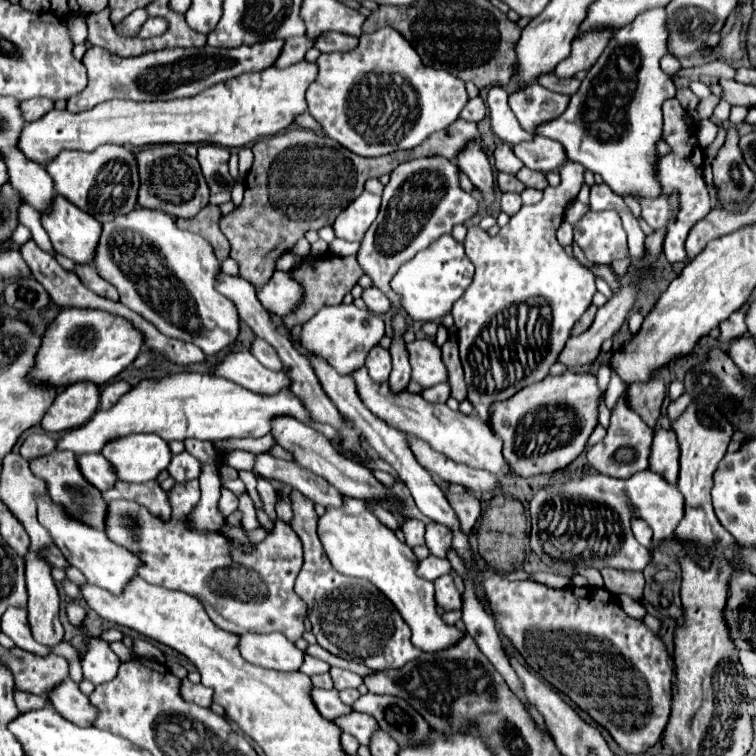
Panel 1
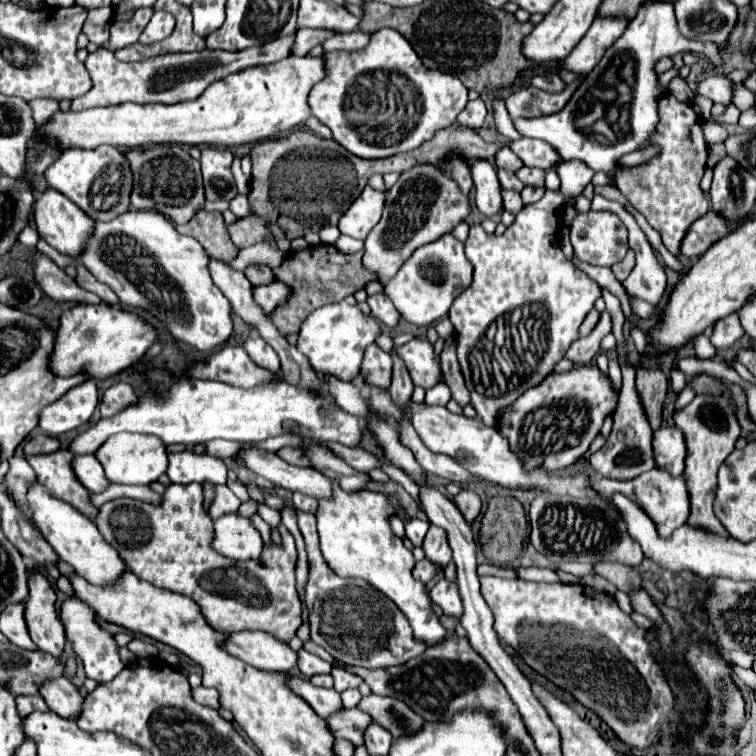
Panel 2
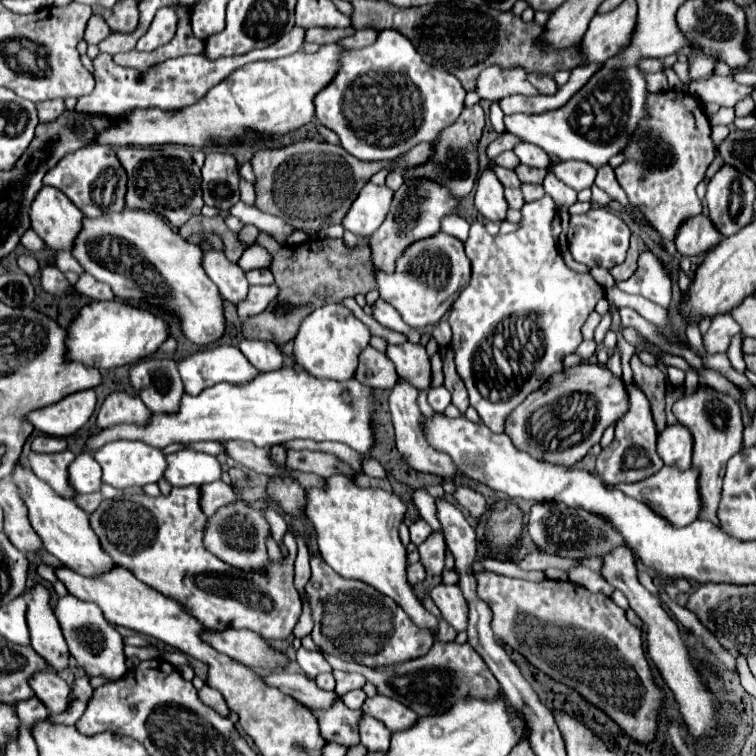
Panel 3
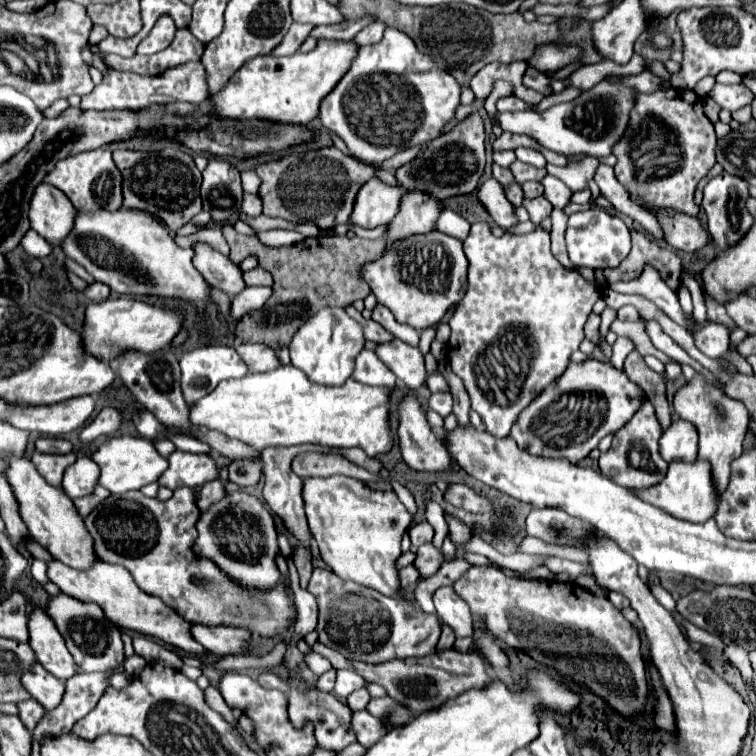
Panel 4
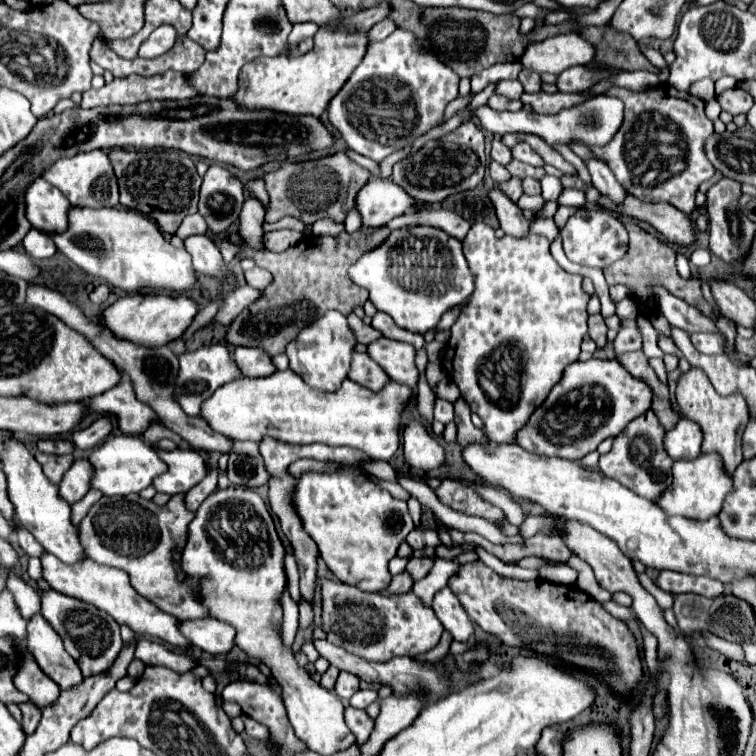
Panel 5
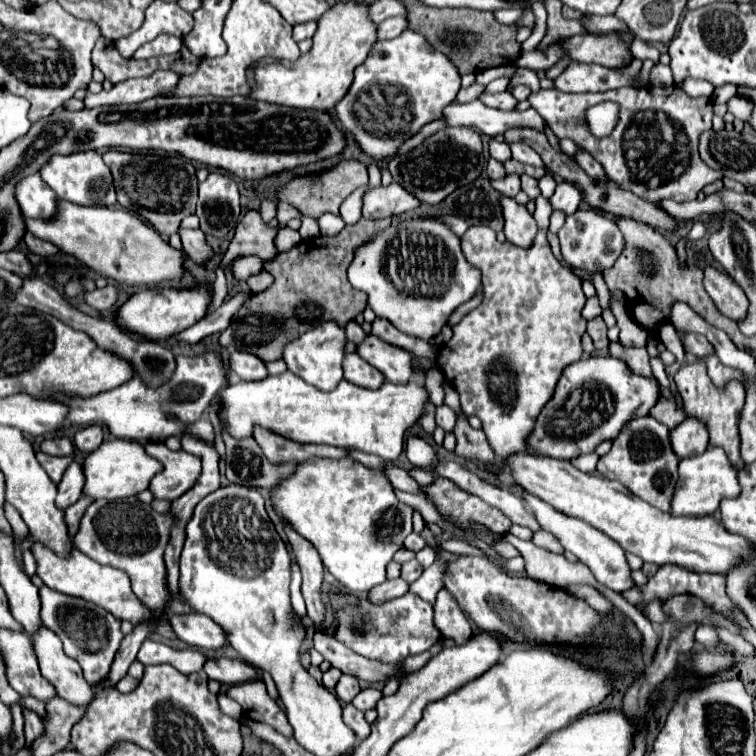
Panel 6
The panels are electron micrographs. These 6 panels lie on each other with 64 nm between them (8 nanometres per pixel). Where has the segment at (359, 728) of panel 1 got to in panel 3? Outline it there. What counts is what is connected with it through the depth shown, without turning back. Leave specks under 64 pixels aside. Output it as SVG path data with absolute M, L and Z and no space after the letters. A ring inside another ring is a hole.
M336 698L334 704L326 710L310 710L310 712L316 716L320 724L320 736L326 742L336 742L346 748L360 742L356 740L356 716L360 716L360 712L344 706L340 698Z

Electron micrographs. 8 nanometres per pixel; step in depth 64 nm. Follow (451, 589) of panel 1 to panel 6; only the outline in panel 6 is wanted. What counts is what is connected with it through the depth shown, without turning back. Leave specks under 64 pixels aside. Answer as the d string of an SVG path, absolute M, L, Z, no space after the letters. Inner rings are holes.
M442 588L438 592L438 598L434 602L434 626L444 638L454 640L456 644L464 644L468 636L472 636L472 628L456 600L452 600L452 594Z

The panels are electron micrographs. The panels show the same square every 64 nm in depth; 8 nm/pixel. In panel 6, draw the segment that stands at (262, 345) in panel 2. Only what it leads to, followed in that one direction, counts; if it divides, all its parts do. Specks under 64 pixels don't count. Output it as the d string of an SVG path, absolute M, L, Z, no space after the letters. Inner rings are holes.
M234 352L230 356L230 370L240 378L240 380L264 380L268 376L264 362L256 360L256 356L248 356L246 352Z

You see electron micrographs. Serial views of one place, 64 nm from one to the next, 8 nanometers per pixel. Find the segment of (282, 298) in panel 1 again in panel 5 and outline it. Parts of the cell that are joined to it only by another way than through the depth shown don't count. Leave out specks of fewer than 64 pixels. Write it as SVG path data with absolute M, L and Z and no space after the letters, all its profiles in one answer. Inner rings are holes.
M250 286L236 288L232 294L228 294L224 298L224 302L218 308L218 314L214 316L212 322L228 326L244 308L248 308L248 304L252 304L252 300L256 300L256 296L260 296L260 290L254 290Z

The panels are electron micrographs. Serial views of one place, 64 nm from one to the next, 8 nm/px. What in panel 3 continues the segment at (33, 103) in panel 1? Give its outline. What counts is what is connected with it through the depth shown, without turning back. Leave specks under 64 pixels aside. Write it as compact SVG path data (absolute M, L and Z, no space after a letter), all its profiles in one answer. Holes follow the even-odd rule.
M46 100L46 104L36 104L40 122L52 122L64 112L64 100Z

